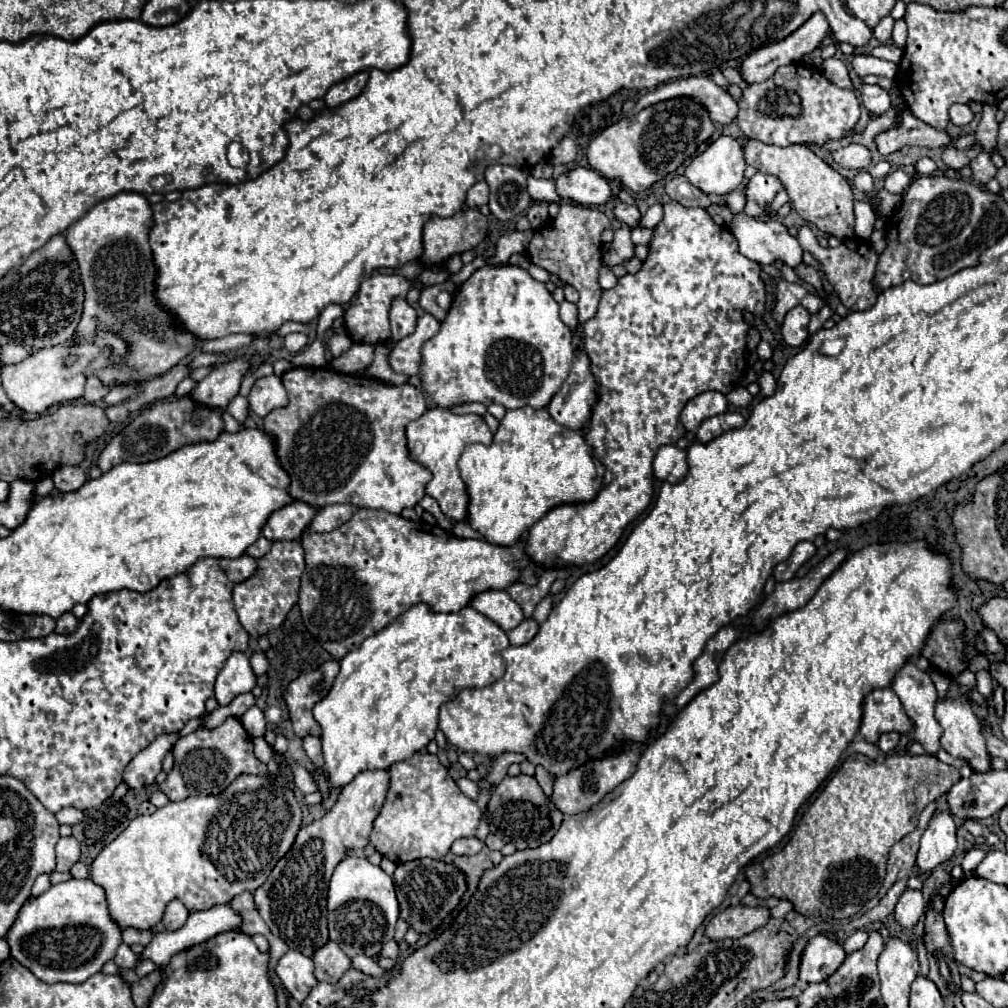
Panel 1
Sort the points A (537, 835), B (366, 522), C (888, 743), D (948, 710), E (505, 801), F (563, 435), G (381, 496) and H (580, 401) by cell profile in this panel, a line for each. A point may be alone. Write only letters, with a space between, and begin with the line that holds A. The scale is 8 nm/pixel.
A E
B
C
D
F
G
H

